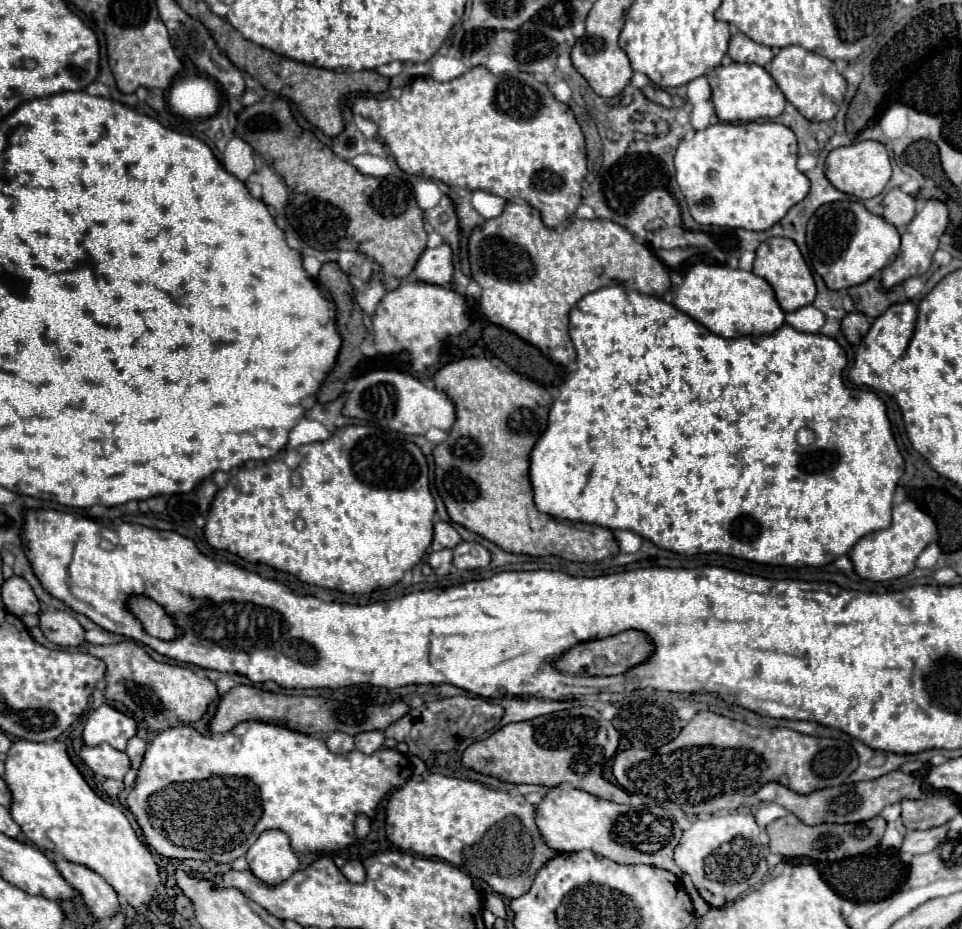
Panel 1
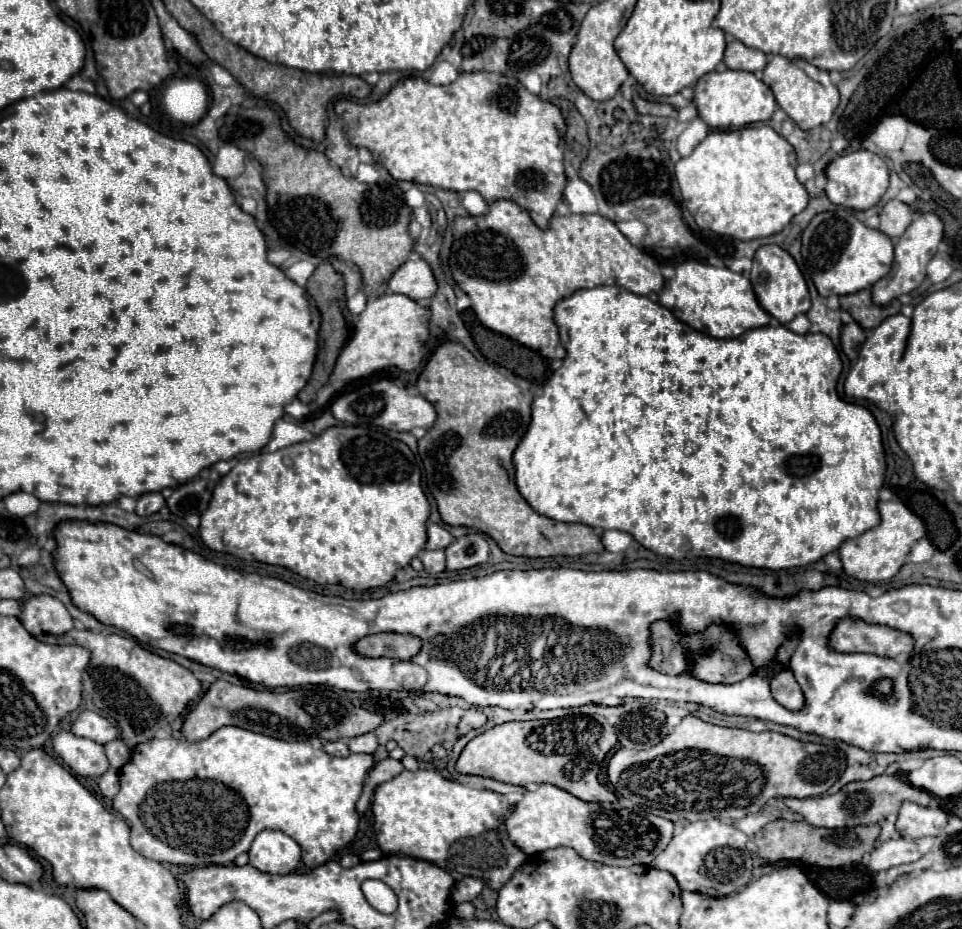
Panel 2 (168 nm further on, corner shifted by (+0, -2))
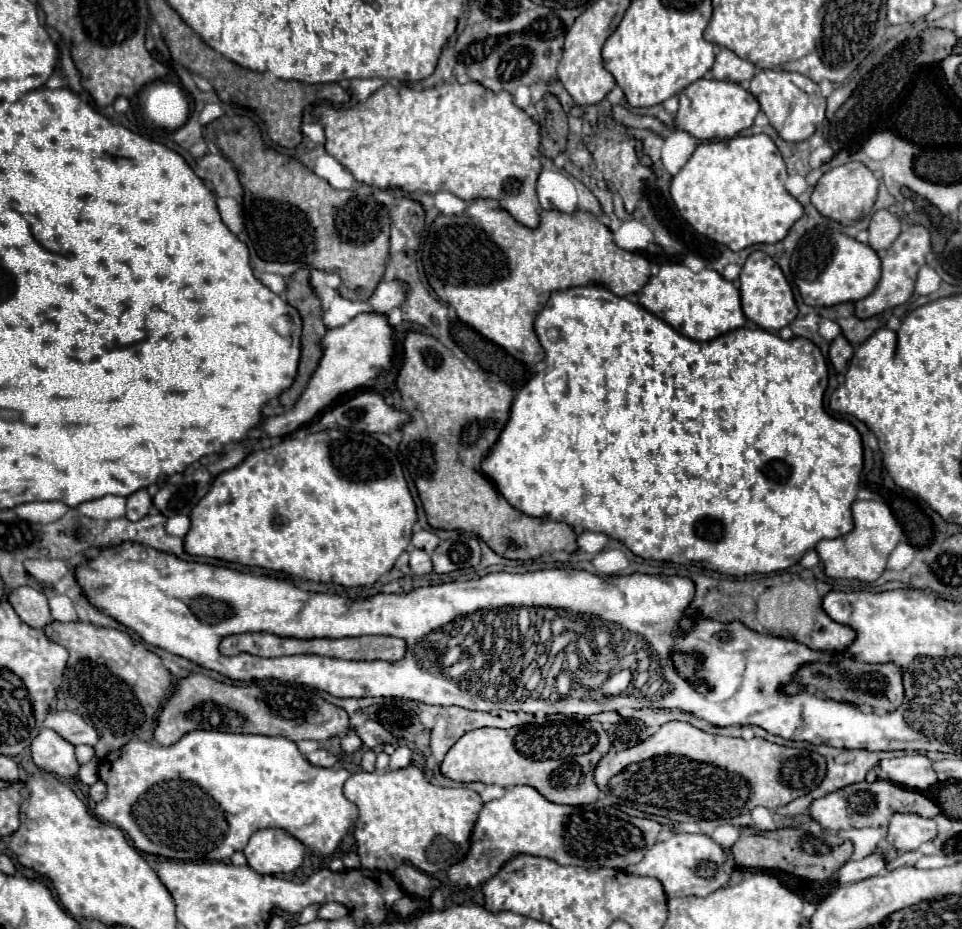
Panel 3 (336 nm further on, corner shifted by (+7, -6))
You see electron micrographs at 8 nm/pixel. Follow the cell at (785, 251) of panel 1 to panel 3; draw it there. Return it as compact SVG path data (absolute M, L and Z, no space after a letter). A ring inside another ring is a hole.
M754 251L748 255L740 273L740 297L742 297L744 315L766 331L770 329L778 331L790 325L798 315L798 307L796 307L790 283L786 281L780 265L764 251Z

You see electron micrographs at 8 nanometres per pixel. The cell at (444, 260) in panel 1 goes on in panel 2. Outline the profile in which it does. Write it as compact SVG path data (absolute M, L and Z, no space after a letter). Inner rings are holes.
M417 257L413 261L403 263L391 275L389 289L391 293L407 295L413 301L429 301L437 291L437 283L431 273L431 267L421 257Z

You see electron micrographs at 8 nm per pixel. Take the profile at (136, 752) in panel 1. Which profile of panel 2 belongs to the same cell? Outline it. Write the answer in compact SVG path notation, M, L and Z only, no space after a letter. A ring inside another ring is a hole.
M115 739L115 741L111 741L111 743L105 743L103 749L105 749L105 755L107 755L111 767L121 767L123 763L129 761L131 749L129 749L121 739Z

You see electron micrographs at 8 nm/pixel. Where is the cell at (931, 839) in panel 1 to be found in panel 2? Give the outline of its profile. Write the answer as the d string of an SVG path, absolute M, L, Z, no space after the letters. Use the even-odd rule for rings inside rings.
M891 839L891 841L883 841L879 843L867 861L867 869L869 871L881 871L881 869L889 869L893 865L901 865L901 863L911 863L917 861L921 857L921 853L915 847L913 839Z

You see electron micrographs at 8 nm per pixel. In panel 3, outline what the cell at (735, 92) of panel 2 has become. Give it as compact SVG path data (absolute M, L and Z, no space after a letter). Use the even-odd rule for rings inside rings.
M698 79L678 95L680 109L676 113L676 127L688 131L700 141L708 139L730 139L738 131L748 129L760 111L760 103L752 93L732 81Z

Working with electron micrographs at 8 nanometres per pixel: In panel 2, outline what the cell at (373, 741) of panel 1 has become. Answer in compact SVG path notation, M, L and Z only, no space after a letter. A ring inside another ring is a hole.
M365 733L365 735L359 735L359 737L347 739L345 743L347 743L351 753L375 753L375 749L379 745L373 733Z

